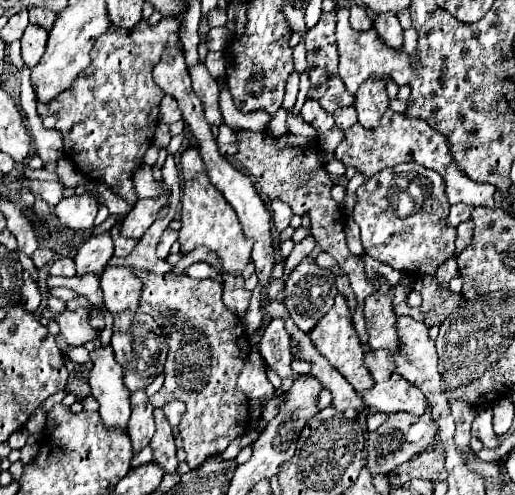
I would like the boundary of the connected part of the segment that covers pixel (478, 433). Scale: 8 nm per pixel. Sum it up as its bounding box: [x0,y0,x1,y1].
[471,409,499,449]

